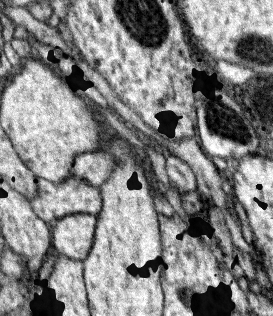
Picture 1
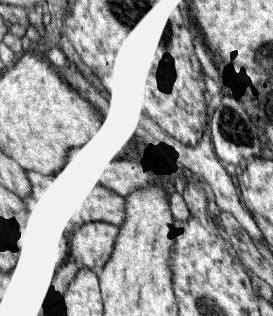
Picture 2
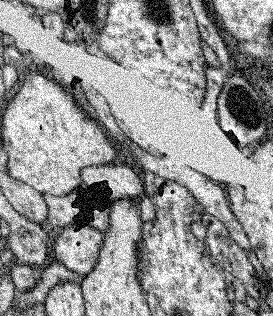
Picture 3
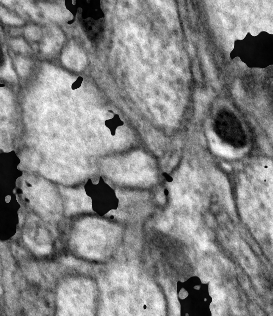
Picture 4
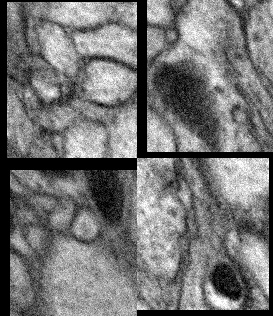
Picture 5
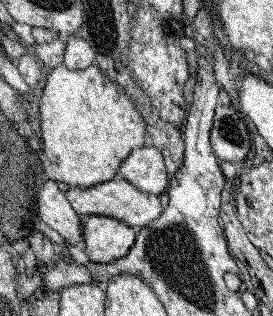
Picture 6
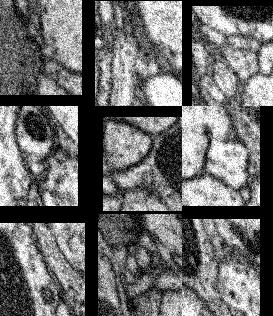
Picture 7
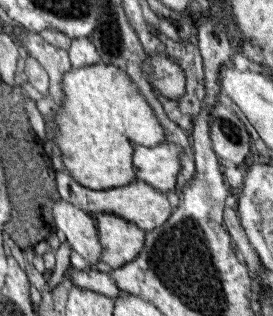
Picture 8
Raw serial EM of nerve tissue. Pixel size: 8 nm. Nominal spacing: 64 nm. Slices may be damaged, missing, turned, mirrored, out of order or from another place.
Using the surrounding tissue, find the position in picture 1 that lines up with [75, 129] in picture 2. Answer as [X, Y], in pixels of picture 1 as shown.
[88, 136]

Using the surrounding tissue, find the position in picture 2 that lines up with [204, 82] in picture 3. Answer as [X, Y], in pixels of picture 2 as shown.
[202, 109]

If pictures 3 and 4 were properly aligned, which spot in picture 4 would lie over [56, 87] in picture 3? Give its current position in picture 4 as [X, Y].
[66, 74]

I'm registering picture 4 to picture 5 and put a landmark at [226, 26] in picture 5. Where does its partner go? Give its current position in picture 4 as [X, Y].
[216, 191]

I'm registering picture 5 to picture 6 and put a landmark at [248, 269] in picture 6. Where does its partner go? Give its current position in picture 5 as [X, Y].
[258, 104]

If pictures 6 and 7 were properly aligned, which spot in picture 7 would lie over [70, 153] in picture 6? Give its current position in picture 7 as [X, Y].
[61, 37]

